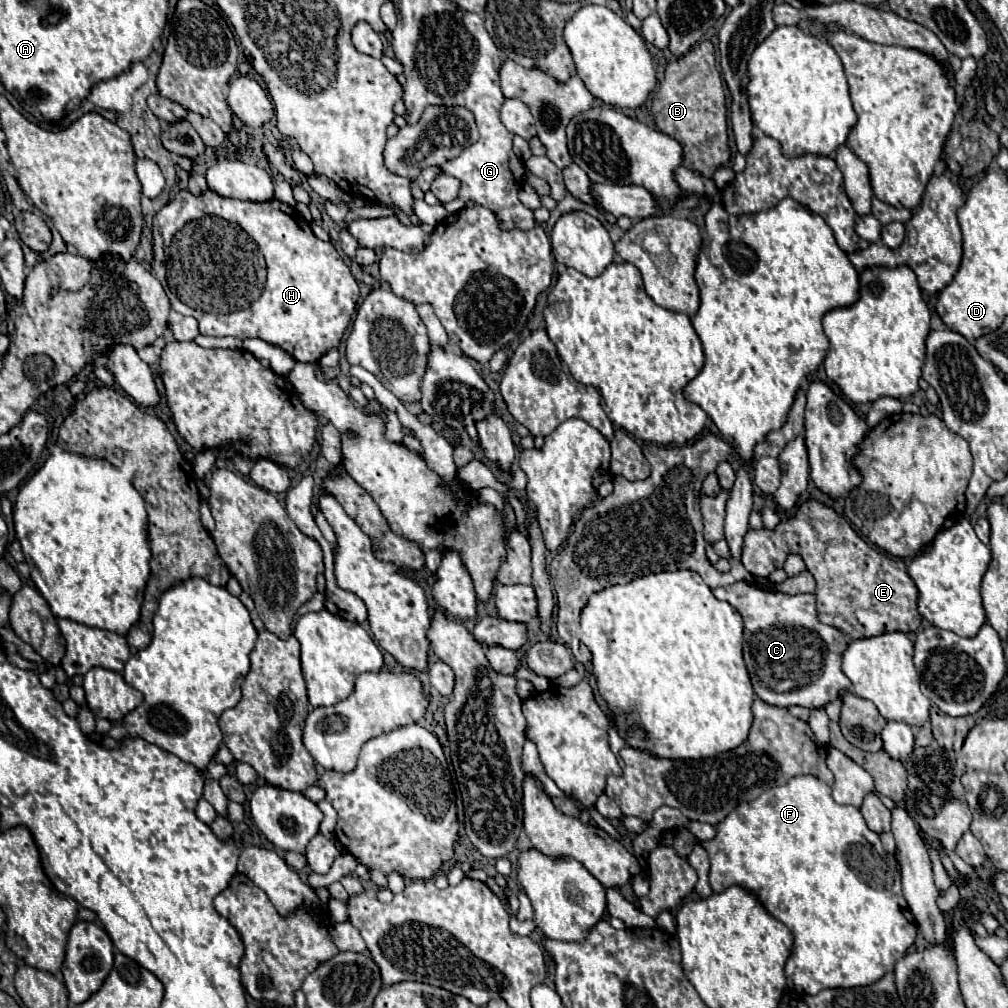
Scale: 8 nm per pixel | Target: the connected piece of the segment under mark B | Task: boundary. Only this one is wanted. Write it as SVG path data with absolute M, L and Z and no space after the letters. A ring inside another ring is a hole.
M701 42L689 50L687 56L667 64L665 78L653 98L651 112L657 128L683 146L683 166L711 178L717 168L729 164L731 152L727 144L725 88L717 70L715 48L711 42Z

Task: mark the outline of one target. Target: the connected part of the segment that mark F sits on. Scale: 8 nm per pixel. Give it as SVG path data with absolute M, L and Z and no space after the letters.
M805 774L805 776L791 778L783 786L769 788L759 798L743 802L741 806L737 806L715 828L717 828L715 838L707 840L707 842L701 842L701 846L707 850L709 862L711 862L711 868L709 868L709 886L717 894L723 892L723 890L727 890L727 888L731 888L731 886L741 886L741 888L749 890L765 906L765 910L773 918L777 918L779 922L783 922L791 930L791 934L795 938L795 944L793 944L793 954L791 954L791 958L787 960L787 966L785 966L787 988L791 992L797 992L801 996L815 996L817 992L821 992L825 988L853 988L853 986L873 984L883 974L891 972L893 966L895 966L895 962L899 958L903 958L905 952L907 952L907 948L915 942L917 924L915 924L915 918L913 918L913 914L911 914L911 910L909 910L909 906L907 906L907 902L905 902L905 898L901 894L901 874L899 874L899 864L897 864L895 856L885 854L879 836L867 828L861 812L855 806L841 806L841 804L837 804L831 798L831 788L825 782L821 782L821 778Z

